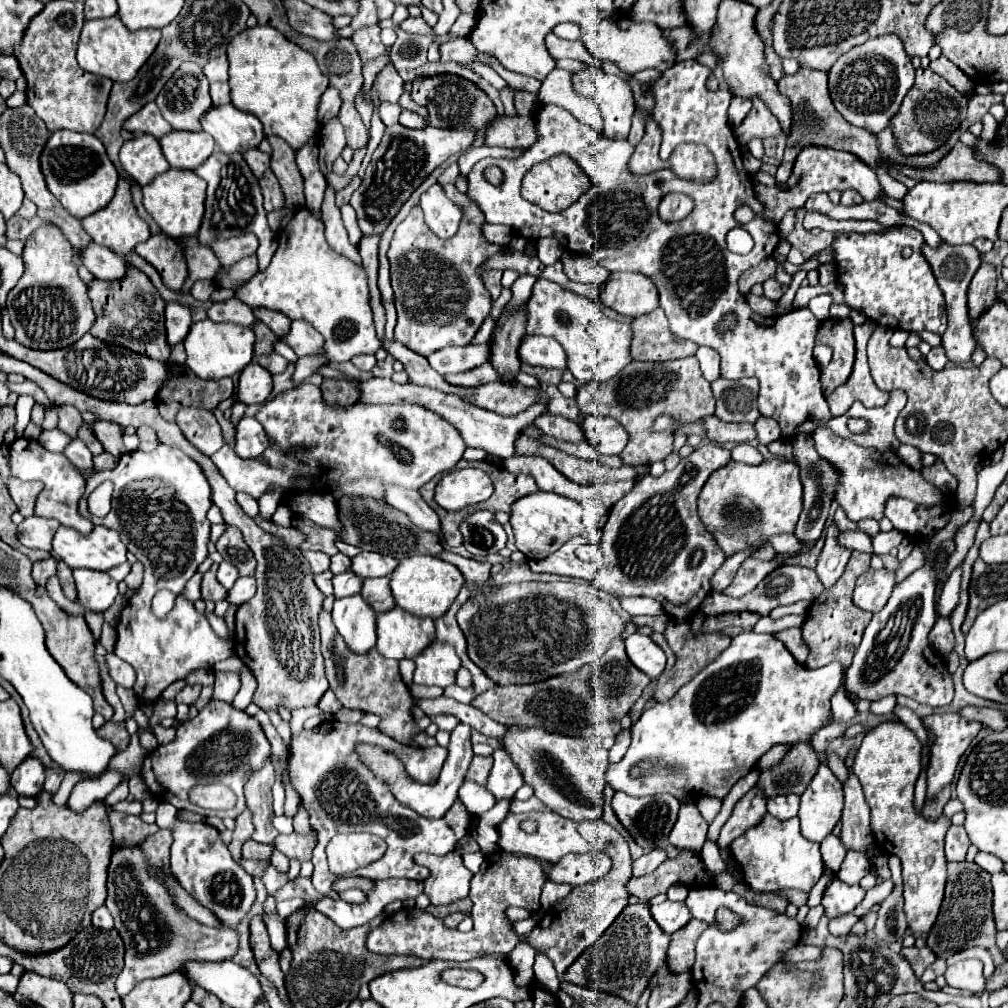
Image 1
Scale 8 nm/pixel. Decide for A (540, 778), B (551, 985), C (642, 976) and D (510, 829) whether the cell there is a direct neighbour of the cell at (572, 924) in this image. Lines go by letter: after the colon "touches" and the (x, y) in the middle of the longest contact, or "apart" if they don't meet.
A: touches (589, 820)
B: touches (551, 961)
C: touches (610, 925)
D: touches (582, 836)

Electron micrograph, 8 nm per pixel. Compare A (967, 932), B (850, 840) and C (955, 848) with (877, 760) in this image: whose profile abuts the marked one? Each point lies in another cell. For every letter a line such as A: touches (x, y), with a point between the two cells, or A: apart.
A: touches (942, 899)
B: touches (863, 795)
C: touches (944, 844)

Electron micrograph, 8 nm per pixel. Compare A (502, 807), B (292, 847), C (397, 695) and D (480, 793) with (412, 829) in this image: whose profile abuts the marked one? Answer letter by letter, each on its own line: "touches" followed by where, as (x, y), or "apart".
A: touches (471, 824)
B: touches (316, 842)
C: touches (394, 739)
D: touches (466, 807)

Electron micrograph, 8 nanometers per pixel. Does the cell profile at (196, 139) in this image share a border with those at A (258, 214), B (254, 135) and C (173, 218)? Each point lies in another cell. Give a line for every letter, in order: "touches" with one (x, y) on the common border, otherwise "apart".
A: touches (203, 161)
B: touches (211, 137)
C: touches (182, 168)

